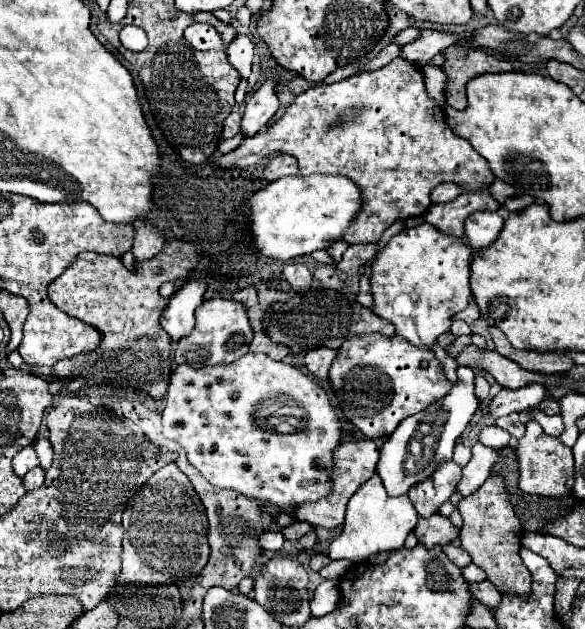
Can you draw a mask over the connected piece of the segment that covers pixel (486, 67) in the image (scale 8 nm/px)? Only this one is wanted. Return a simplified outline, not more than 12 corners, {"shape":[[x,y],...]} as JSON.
{"shape":[[452,44],[440,66],[446,104],[466,106],[466,82],[486,72],[510,72],[512,62],[482,48]]}

